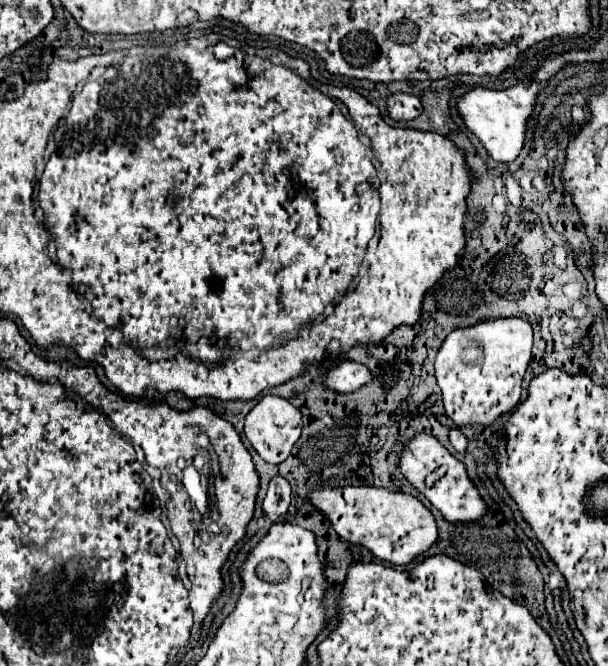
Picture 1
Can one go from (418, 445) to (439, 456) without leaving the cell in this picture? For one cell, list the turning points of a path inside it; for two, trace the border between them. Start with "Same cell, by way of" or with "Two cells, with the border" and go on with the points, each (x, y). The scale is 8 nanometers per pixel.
Same cell, by way of (429, 445)

